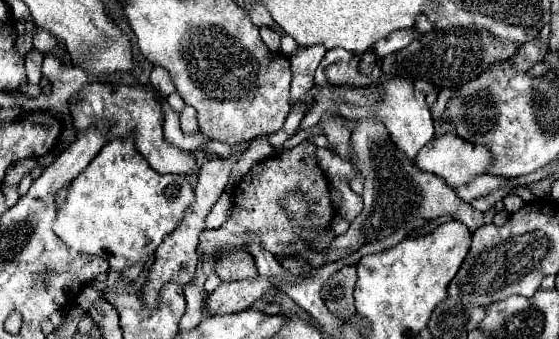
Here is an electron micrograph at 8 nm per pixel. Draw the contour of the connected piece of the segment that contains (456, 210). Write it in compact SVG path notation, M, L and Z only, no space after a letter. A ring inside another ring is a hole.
M360 119L350 137L350 151L352 161L364 175L364 209L350 223L350 229L332 241L328 251L358 249L366 243L380 241L392 235L394 231L416 219L432 221L436 217L450 215L452 219L458 219L468 225L470 231L476 231L480 225L484 225L484 213L472 209L468 203L458 199L454 189L450 185L444 185L442 177L418 169L402 151L394 147L386 127L380 121Z

